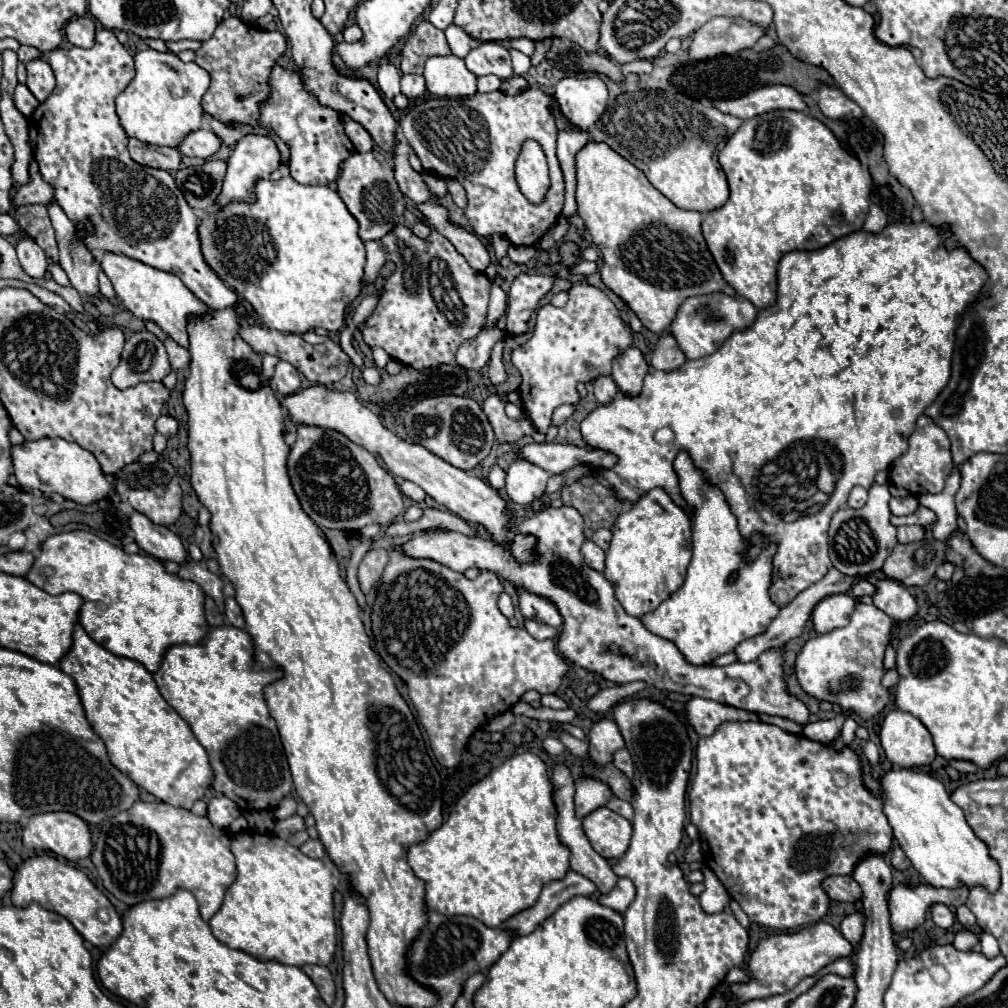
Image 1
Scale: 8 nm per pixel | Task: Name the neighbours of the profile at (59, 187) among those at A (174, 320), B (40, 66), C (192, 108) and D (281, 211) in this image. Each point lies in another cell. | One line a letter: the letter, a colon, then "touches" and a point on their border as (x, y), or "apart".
A: touches (158, 269)
B: touches (54, 78)
C: touches (120, 93)
D: touches (209, 264)

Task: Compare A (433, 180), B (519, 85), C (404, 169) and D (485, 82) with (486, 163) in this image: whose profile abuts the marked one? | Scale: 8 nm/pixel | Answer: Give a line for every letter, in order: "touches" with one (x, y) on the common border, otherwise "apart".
A: touches (435, 172)
B: touches (514, 94)
C: touches (408, 144)
D: touches (487, 92)

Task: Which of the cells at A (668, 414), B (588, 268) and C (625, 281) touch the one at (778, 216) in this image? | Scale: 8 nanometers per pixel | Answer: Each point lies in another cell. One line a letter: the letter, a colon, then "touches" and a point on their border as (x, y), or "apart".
A: touches (801, 250)
B: apart
C: touches (710, 251)

